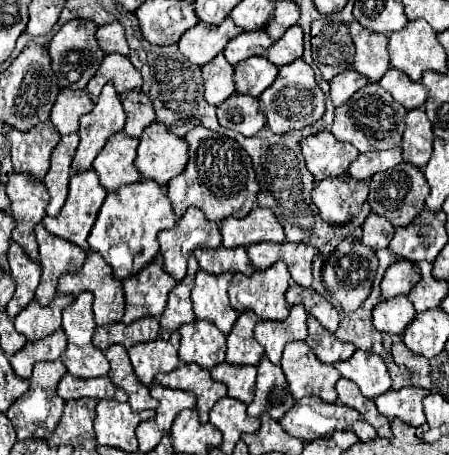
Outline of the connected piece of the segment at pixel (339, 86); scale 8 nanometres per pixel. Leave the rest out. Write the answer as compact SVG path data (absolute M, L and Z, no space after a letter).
M344 71L340 75L336 75L332 81L330 81L330 99L334 103L334 107L338 105L344 105L358 89L362 89L364 85L368 85L368 77L360 75L358 71Z

